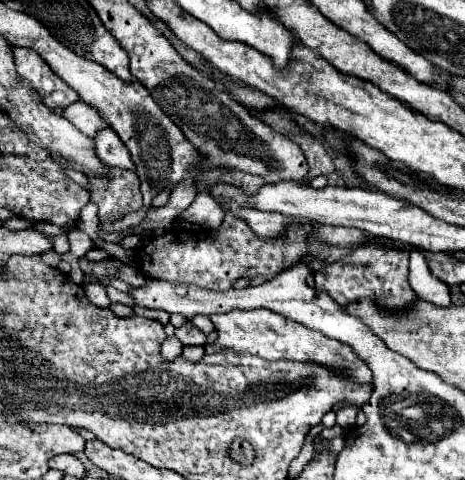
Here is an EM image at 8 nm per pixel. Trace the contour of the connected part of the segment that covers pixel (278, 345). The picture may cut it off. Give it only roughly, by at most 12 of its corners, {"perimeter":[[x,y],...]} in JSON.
{"perimeter":[[269,309],[209,315],[205,353],[317,361],[357,383],[373,375],[349,345]]}

